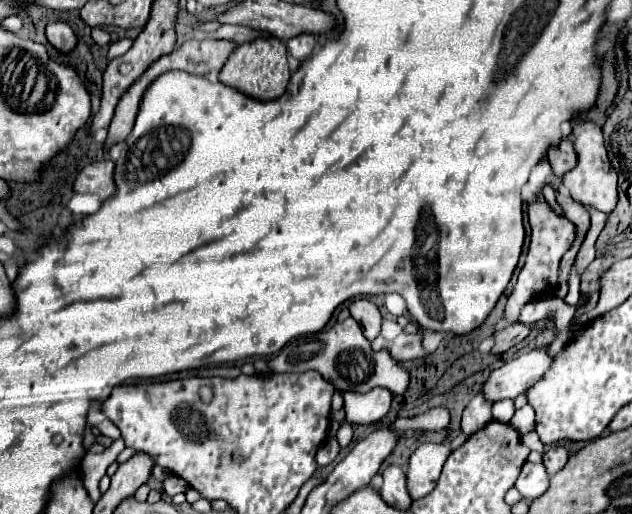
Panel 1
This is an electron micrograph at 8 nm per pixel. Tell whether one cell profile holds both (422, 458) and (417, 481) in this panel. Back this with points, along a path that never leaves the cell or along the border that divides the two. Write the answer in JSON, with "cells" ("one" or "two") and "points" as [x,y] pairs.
{"cells":"one","points":[[421,476]]}

